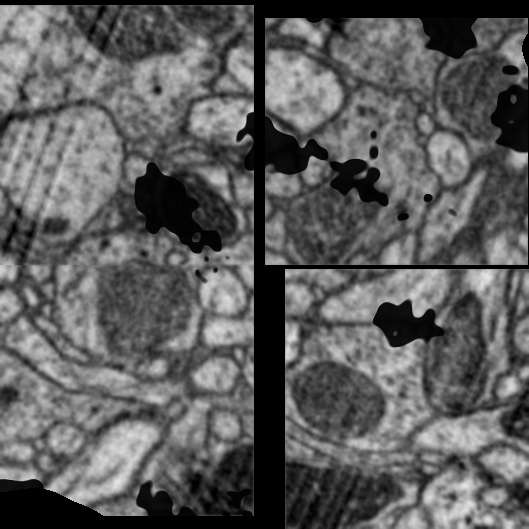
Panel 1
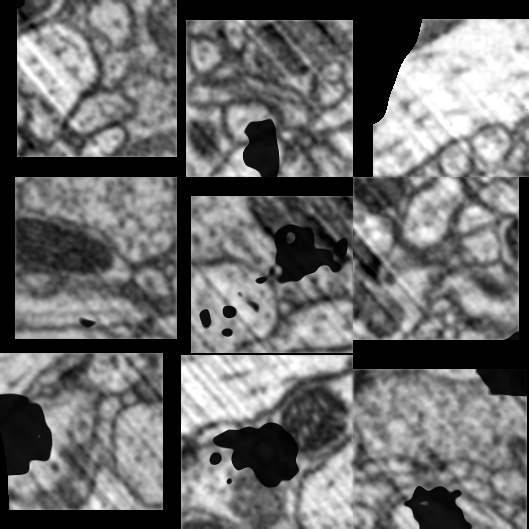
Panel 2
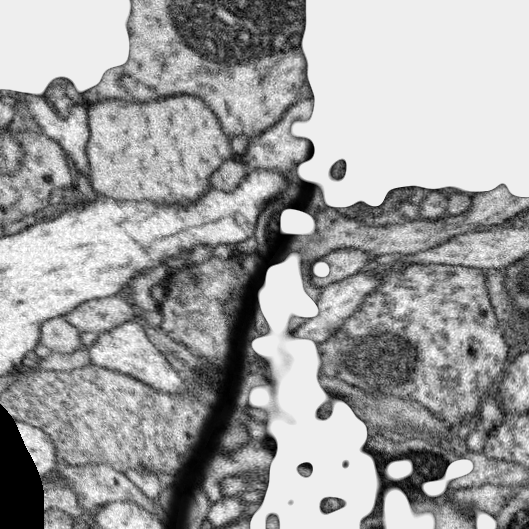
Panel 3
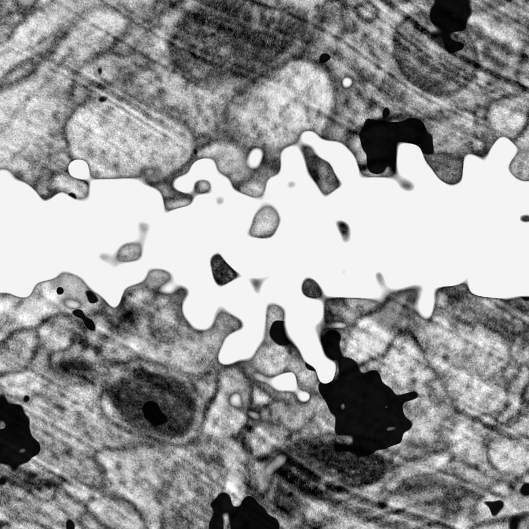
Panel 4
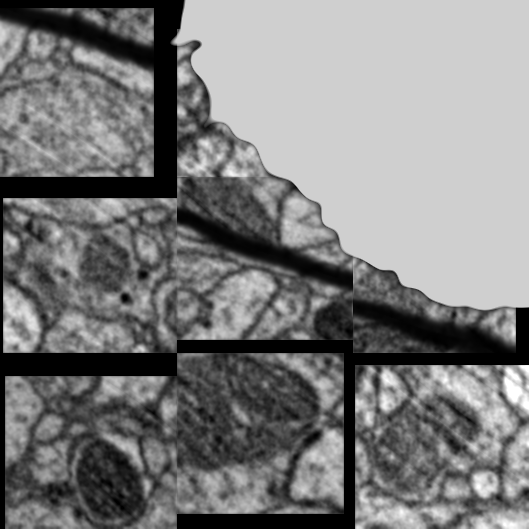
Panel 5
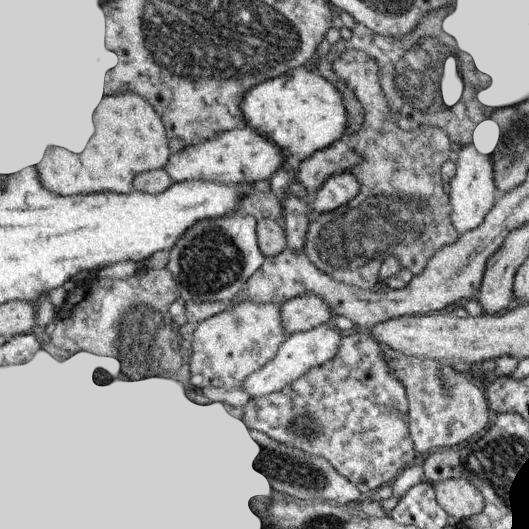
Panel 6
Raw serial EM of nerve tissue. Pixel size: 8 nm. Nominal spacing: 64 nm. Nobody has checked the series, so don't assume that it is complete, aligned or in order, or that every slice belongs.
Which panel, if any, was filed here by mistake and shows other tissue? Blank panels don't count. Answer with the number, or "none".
none

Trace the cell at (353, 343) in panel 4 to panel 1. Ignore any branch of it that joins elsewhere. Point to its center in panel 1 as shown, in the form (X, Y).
(217, 332)

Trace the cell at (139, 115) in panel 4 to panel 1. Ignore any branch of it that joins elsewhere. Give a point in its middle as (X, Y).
(61, 170)

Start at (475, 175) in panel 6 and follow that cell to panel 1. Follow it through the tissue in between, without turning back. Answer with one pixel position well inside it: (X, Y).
(450, 157)

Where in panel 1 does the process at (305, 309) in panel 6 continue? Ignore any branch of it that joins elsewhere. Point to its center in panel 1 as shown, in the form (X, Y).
(291, 301)

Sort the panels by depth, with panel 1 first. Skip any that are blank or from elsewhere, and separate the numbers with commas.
1, 5, 3, 6, 2, 4

